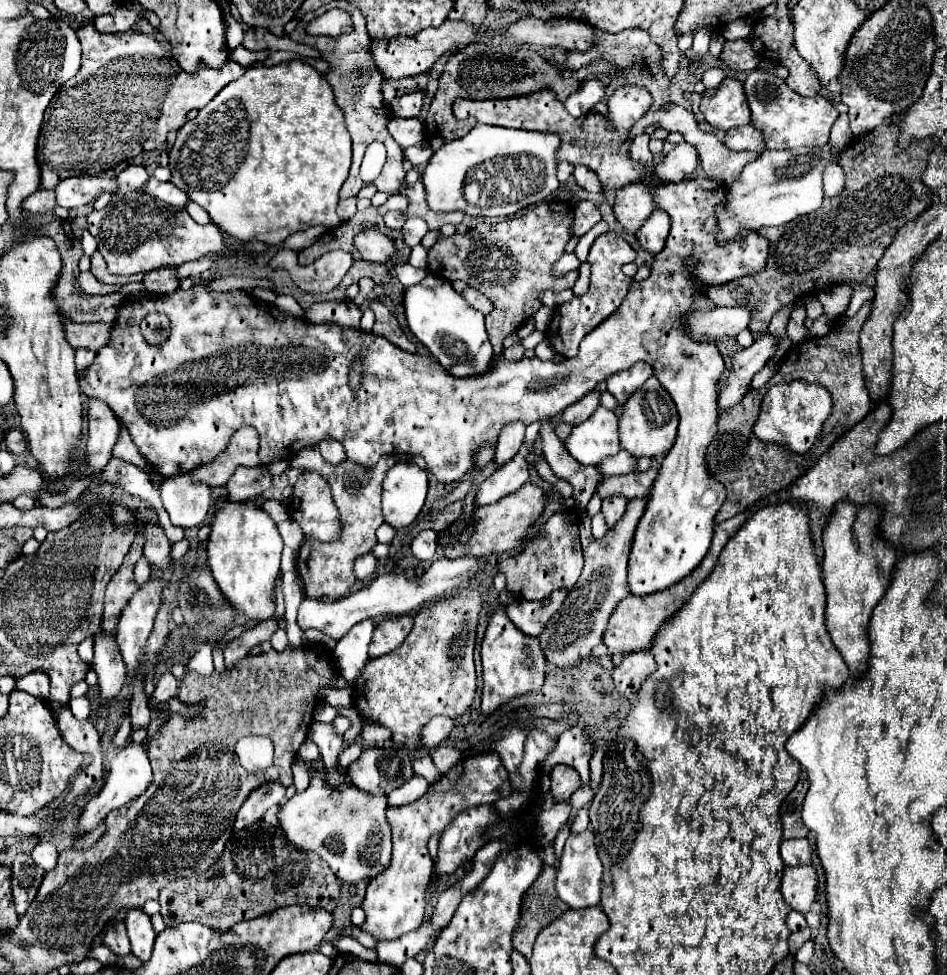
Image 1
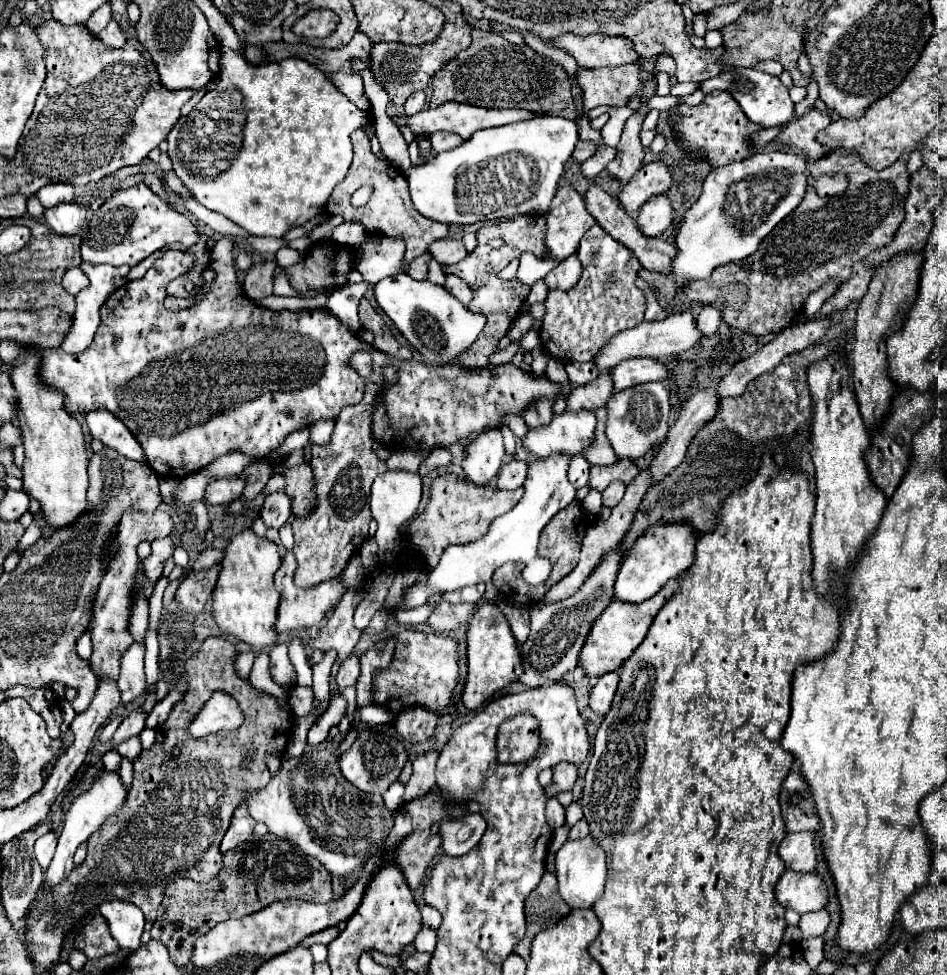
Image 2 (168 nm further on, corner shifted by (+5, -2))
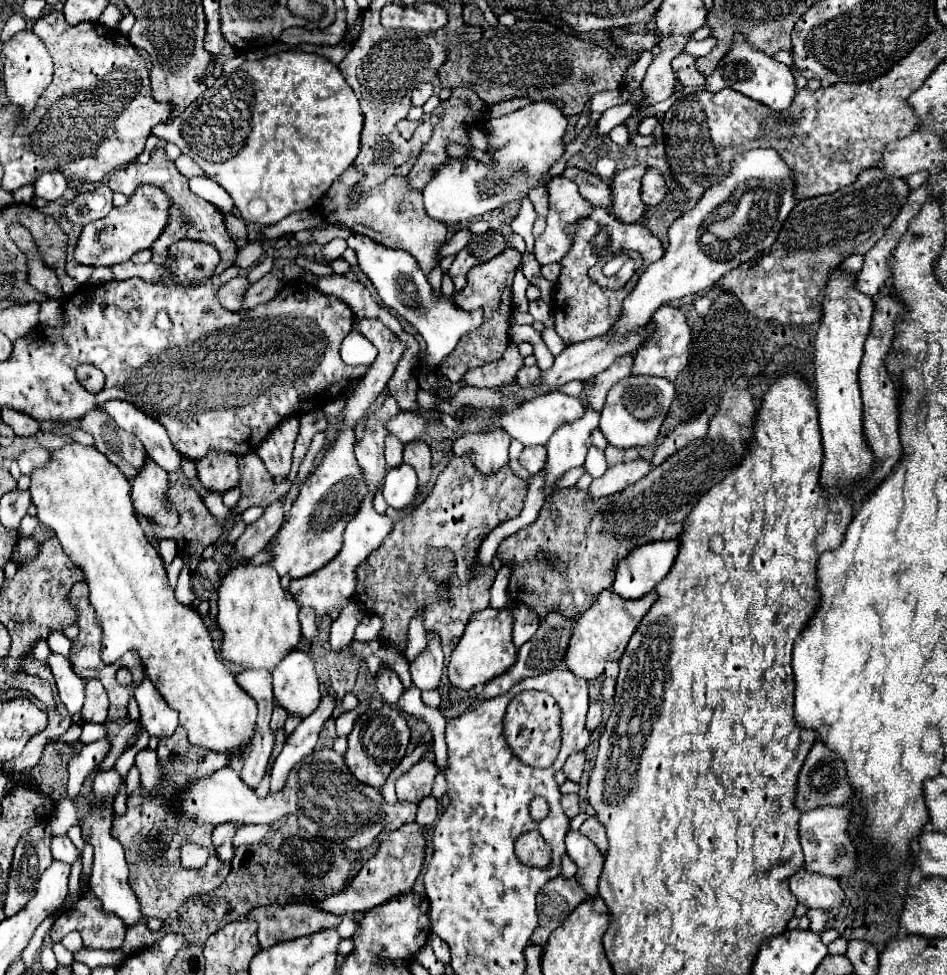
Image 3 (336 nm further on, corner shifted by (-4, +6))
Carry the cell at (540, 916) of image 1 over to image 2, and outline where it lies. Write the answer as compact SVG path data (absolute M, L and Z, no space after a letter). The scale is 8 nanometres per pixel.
M545 872L539 886L525 900L525 916L527 916L527 932L525 938L515 946L515 954L527 958L531 940L539 934L539 930L551 928L557 920L569 914L569 906L561 900L557 892L557 880L553 872Z

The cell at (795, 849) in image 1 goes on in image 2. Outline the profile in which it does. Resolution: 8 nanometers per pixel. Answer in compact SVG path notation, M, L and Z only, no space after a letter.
M815 832L787 834L779 844L779 858L785 862L785 868L789 870L813 872L817 864Z

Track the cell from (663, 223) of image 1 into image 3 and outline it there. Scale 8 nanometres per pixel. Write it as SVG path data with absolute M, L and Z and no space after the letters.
M646 168L646 174L642 176L642 202L646 206L658 206L666 196L666 182L664 176L656 168Z

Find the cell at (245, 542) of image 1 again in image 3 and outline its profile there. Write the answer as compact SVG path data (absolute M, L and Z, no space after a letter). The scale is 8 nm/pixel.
M268 564L240 566L230 570L218 592L218 628L222 630L220 654L240 668L274 670L284 656L298 648L302 638L298 622L300 606L280 586L280 576Z

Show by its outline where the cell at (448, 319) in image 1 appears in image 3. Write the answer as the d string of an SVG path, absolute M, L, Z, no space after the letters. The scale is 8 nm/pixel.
M352 234L348 238L348 246L356 250L358 266L366 274L366 278L374 284L380 300L390 310L406 318L412 326L416 326L418 332L424 336L426 340L424 360L430 368L436 368L440 360L444 360L454 350L454 346L466 332L472 332L474 328L482 326L482 310L462 312L458 306L454 306L452 298L446 298L446 296L434 298L434 292L430 288L430 282L426 280L426 274L420 270L418 260L410 256L408 252L398 248L396 250L386 248L382 244L376 244L368 236L358 236L358 234Z

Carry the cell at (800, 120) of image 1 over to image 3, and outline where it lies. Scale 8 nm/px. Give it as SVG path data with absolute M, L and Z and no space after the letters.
M736 34L732 38L730 50L718 62L714 72L706 78L704 90L706 92L720 92L722 88L732 88L740 94L746 94L748 98L754 98L754 100L766 104L774 112L786 112L790 108L794 92L796 92L792 72L784 64L776 62L772 56L768 56L762 50L756 50L754 46L750 46L746 40L748 38L744 34Z

